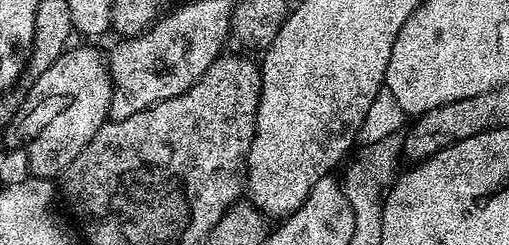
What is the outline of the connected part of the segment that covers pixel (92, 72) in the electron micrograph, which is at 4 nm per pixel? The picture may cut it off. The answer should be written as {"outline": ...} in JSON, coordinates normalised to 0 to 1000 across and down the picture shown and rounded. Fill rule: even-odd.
{"outline":[[[163,171],[157,196],[134,192],[120,237],[104,253],[100,294],[118,294],[124,327],[90,331],[92,359],[81,363],[69,408],[69,461],[55,482],[45,522],[53,551],[53,649],[84,702],[102,686],[110,710],[122,706],[214,486],[222,355],[214,245],[204,216],[200,229],[191,200],[171,180],[177,176]]]}

